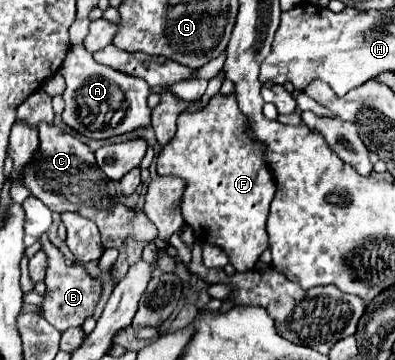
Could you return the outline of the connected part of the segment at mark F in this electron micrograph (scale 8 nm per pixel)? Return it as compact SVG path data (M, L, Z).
M215 95L203 111L181 113L177 119L175 141L171 141L171 145L167 145L167 149L157 155L157 173L177 175L187 181L181 203L185 223L193 227L195 237L201 243L221 247L237 271L247 271L255 269L261 253L267 249L265 221L275 195L275 181L267 169L267 163L263 161L263 149L255 147L251 137L247 137L247 121L243 121L243 113L239 113L237 107L239 105L235 105L235 95Z

